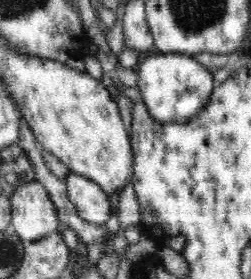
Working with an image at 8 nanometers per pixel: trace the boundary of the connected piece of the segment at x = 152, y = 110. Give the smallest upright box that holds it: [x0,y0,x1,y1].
[137,52,215,124]

